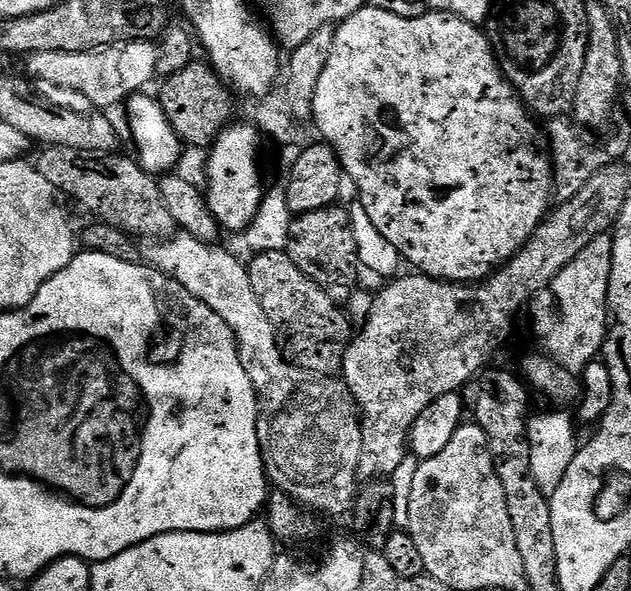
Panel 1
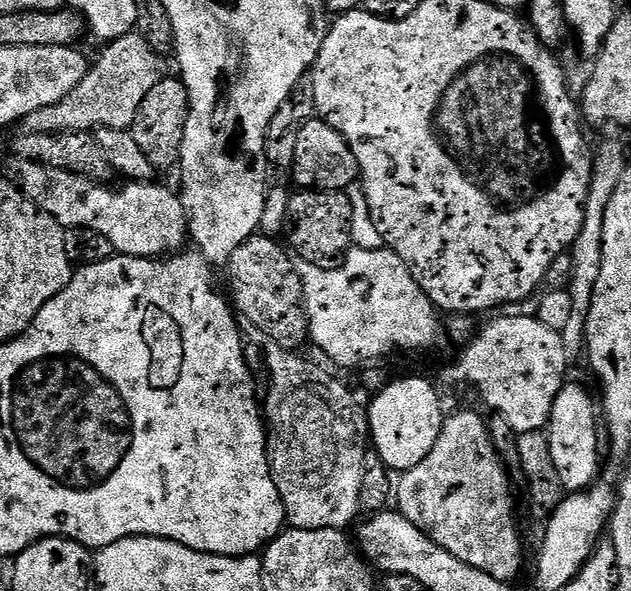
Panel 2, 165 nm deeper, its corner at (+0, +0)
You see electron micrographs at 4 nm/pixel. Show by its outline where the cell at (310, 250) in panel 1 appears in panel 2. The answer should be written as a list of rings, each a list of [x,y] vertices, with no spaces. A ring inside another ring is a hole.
[[[296,190],[288,197],[287,227],[292,227],[292,244],[295,255],[305,264],[331,265],[339,261],[353,247],[352,219],[357,205],[352,204],[347,191],[317,192]]]

